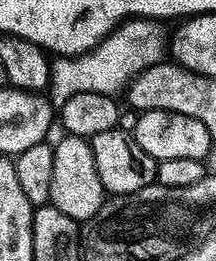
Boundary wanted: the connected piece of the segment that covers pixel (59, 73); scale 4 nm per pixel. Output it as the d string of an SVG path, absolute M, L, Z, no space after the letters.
M129 19L119 24L110 35L86 55L59 57L51 64L49 99L56 108L63 107L73 93L105 93L114 96L136 75L164 58L165 31L154 19Z

